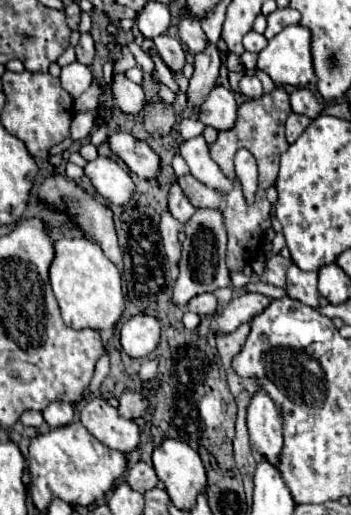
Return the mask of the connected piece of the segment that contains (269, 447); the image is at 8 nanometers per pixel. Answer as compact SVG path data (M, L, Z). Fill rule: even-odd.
M263 389L251 397L251 403L247 407L247 429L253 451L267 457L267 461L277 467L279 453L283 449L281 419L273 399Z

